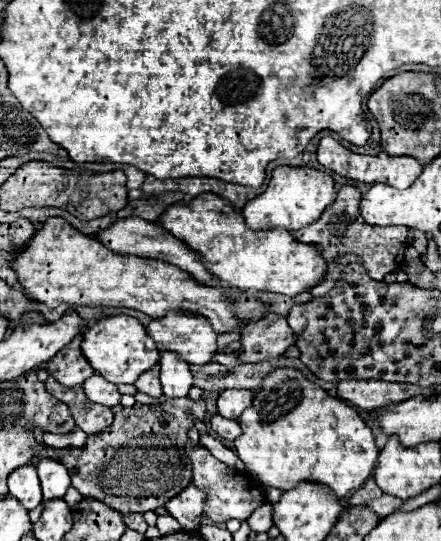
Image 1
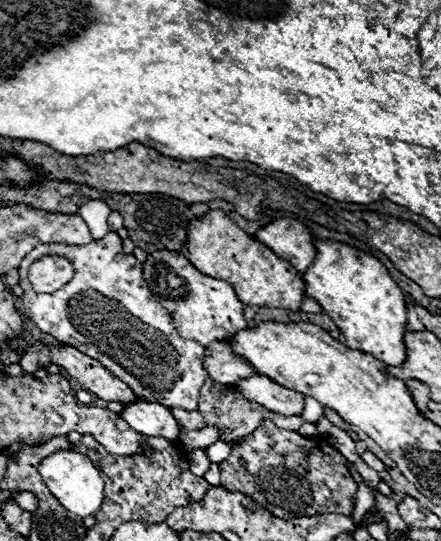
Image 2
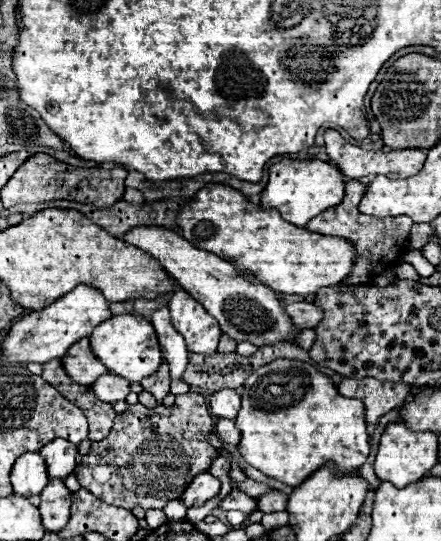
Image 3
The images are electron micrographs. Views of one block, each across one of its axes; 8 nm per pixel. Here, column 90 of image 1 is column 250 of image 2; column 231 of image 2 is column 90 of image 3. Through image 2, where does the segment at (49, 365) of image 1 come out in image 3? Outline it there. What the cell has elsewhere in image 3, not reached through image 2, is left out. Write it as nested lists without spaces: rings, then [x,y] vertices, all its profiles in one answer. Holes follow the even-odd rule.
[[[84,338],[82,342],[76,342],[74,346],[70,346],[70,354],[66,354],[66,358],[62,358],[64,370],[66,374],[84,386],[94,384],[102,374],[108,374],[106,366],[102,362],[98,362],[98,358],[92,354],[90,342]]]

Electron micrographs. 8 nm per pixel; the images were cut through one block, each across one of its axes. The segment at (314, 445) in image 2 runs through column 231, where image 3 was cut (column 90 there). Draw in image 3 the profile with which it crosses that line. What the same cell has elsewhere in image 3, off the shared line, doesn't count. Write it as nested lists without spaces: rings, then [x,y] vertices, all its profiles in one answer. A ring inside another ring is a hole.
[[[186,392],[176,396],[174,406],[156,406],[156,408],[146,408],[140,402],[128,406],[126,412],[116,414],[114,426],[108,434],[108,438],[104,438],[102,442],[92,442],[92,452],[78,464],[80,468],[76,468],[76,476],[82,484],[82,488],[90,490],[94,496],[98,496],[100,500],[114,504],[114,506],[122,506],[132,510],[136,504],[142,506],[144,510],[150,508],[158,508],[162,510],[164,506],[158,506],[162,502],[180,498],[182,492],[190,486],[190,482],[194,480],[196,474],[208,470],[212,466],[212,462],[216,460],[218,452],[216,448],[206,442],[206,434],[214,434],[214,420],[206,408],[206,400],[202,394],[196,392]]]

